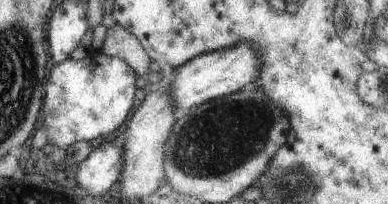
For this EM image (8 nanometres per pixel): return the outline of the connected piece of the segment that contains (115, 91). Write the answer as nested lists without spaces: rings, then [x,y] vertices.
[[[98,50],[89,51],[82,59],[66,58],[49,65],[42,99],[42,121],[51,149],[66,149],[75,141],[104,138],[126,119],[134,105],[136,74],[125,61]]]

